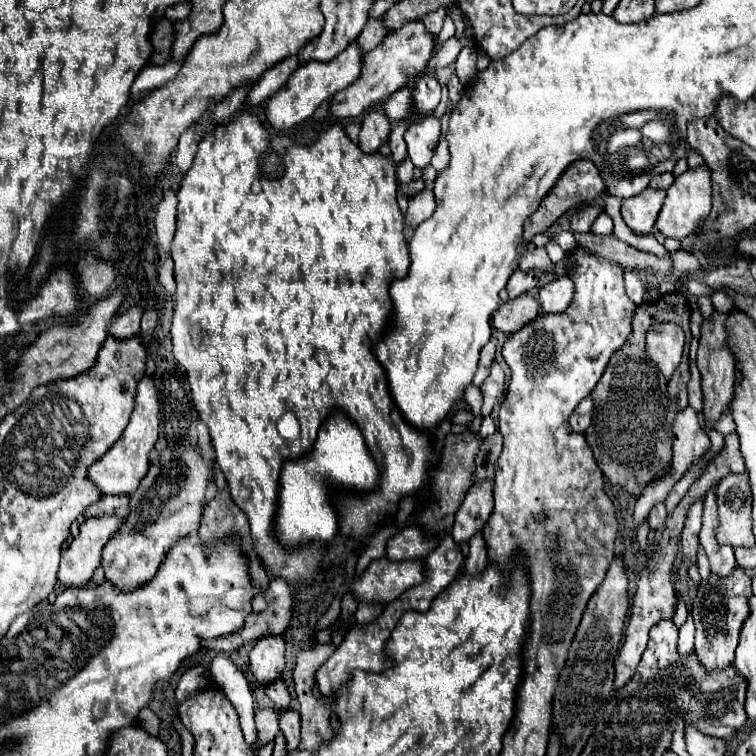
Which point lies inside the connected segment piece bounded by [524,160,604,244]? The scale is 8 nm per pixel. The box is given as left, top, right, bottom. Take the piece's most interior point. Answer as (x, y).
(581, 182)

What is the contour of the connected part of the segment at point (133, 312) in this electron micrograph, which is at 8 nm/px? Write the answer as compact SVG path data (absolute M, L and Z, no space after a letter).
M134 306L134 308L126 310L124 314L116 316L116 320L114 320L112 328L110 328L110 334L112 334L114 338L120 338L120 340L130 338L130 336L136 336L138 330L140 330L142 312L144 312L144 310L142 310L140 306Z

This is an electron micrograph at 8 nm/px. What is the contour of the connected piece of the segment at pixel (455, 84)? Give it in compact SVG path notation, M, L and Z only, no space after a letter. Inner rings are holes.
M452 74L450 82L448 82L448 92L450 92L450 108L452 108L454 104L458 104L460 96L462 96L462 92L464 92L464 86L460 84L460 80L458 80L456 74Z

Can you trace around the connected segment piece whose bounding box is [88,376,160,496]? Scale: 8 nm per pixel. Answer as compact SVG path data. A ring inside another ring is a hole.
M144 376L138 384L138 394L136 394L136 406L134 412L130 416L130 424L126 426L124 434L120 436L120 440L108 450L106 456L102 456L98 462L94 462L88 470L88 476L92 480L92 484L100 490L100 494L112 494L112 496L130 496L140 480L144 478L146 470L148 470L148 454L154 448L156 440L158 440L158 392L154 388L154 382L150 376Z

